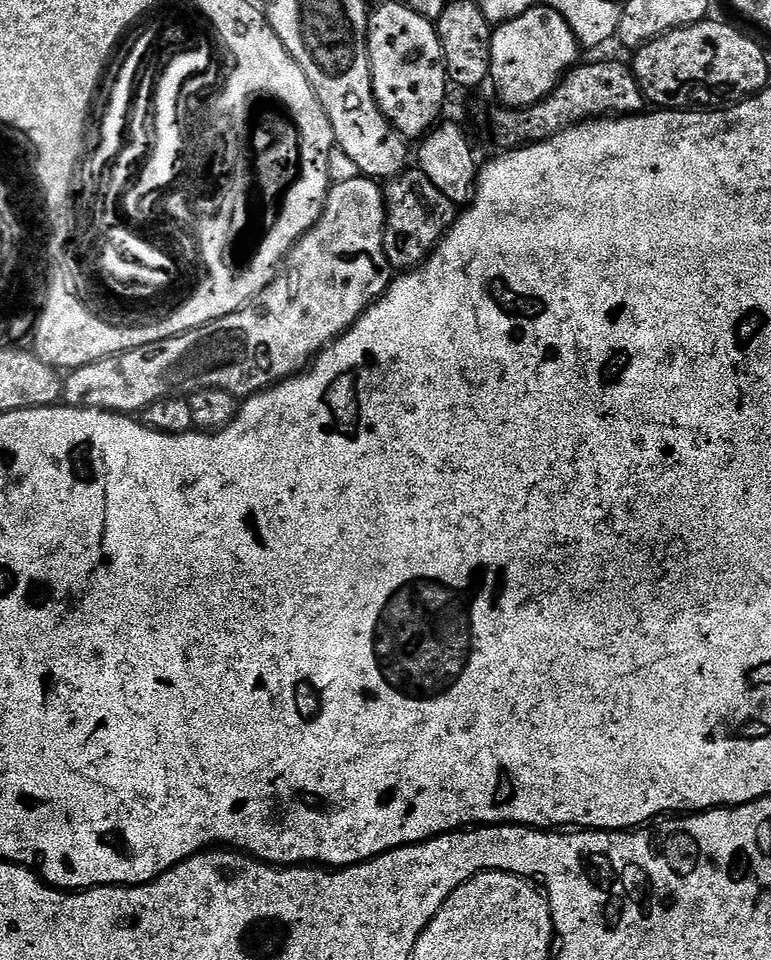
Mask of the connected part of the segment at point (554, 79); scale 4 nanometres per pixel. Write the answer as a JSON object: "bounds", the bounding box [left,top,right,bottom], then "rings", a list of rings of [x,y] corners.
{"bounds":[490,8,582,108],"rings":[[[531,8],[523,12],[521,16],[516,16],[513,20],[507,20],[504,24],[495,25],[492,34],[492,45],[490,46],[490,84],[496,87],[496,96],[500,99],[497,101],[505,108],[528,108],[532,104],[542,102],[560,84],[561,78],[576,67],[581,59],[580,55],[582,55],[582,49],[580,43],[576,40],[576,33],[570,30],[566,18],[562,18],[562,14],[558,14],[553,8]]]}

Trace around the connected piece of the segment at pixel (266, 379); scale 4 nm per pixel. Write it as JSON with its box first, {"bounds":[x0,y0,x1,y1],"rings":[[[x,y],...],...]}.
{"bounds":[62,175,394,414],"rings":[[[362,175],[350,178],[348,182],[333,183],[329,187],[328,198],[324,203],[324,209],[318,218],[318,222],[298,243],[291,245],[288,256],[285,257],[283,265],[273,278],[273,281],[245,304],[244,307],[240,308],[236,313],[226,314],[225,317],[218,318],[216,321],[210,321],[209,324],[203,325],[201,328],[192,329],[188,333],[166,338],[165,341],[150,342],[149,345],[138,346],[137,349],[126,350],[124,353],[118,353],[116,356],[102,358],[100,361],[90,362],[89,365],[84,365],[81,368],[71,369],[62,380],[63,403],[69,408],[101,408],[107,412],[123,412],[125,414],[143,413],[144,408],[150,406],[148,400],[152,402],[152,396],[157,396],[156,388],[160,388],[160,376],[164,376],[164,372],[168,372],[168,368],[172,368],[172,364],[176,364],[176,360],[180,360],[180,356],[188,356],[188,352],[196,352],[196,356],[200,356],[200,360],[224,360],[224,364],[228,364],[228,368],[220,368],[220,372],[212,372],[212,364],[208,364],[208,372],[204,372],[204,380],[208,380],[208,384],[224,384],[222,390],[226,390],[234,397],[243,398],[244,396],[244,398],[251,398],[255,392],[263,392],[264,389],[271,388],[274,384],[279,384],[281,380],[289,380],[292,376],[303,372],[309,364],[315,361],[324,348],[333,344],[346,330],[350,330],[350,326],[354,326],[357,318],[372,305],[372,301],[378,299],[387,290],[388,285],[392,283],[393,279],[394,272],[393,269],[388,267],[388,259],[384,249],[383,187],[373,180],[371,176]]]}

